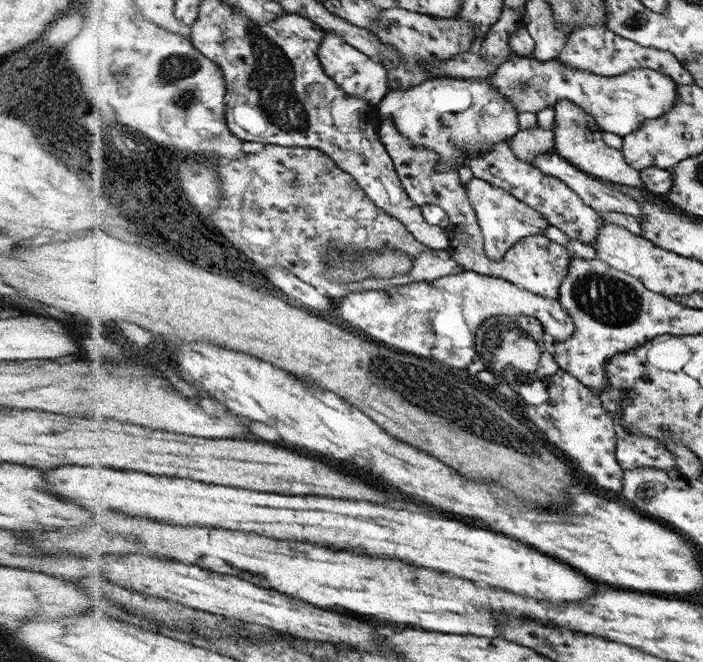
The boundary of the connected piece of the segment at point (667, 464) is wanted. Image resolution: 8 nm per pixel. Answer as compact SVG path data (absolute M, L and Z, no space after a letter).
M622 421L615 423L615 432L618 434L615 454L623 470L634 470L639 466L666 471L676 468L673 454L657 438L632 433L624 429Z

